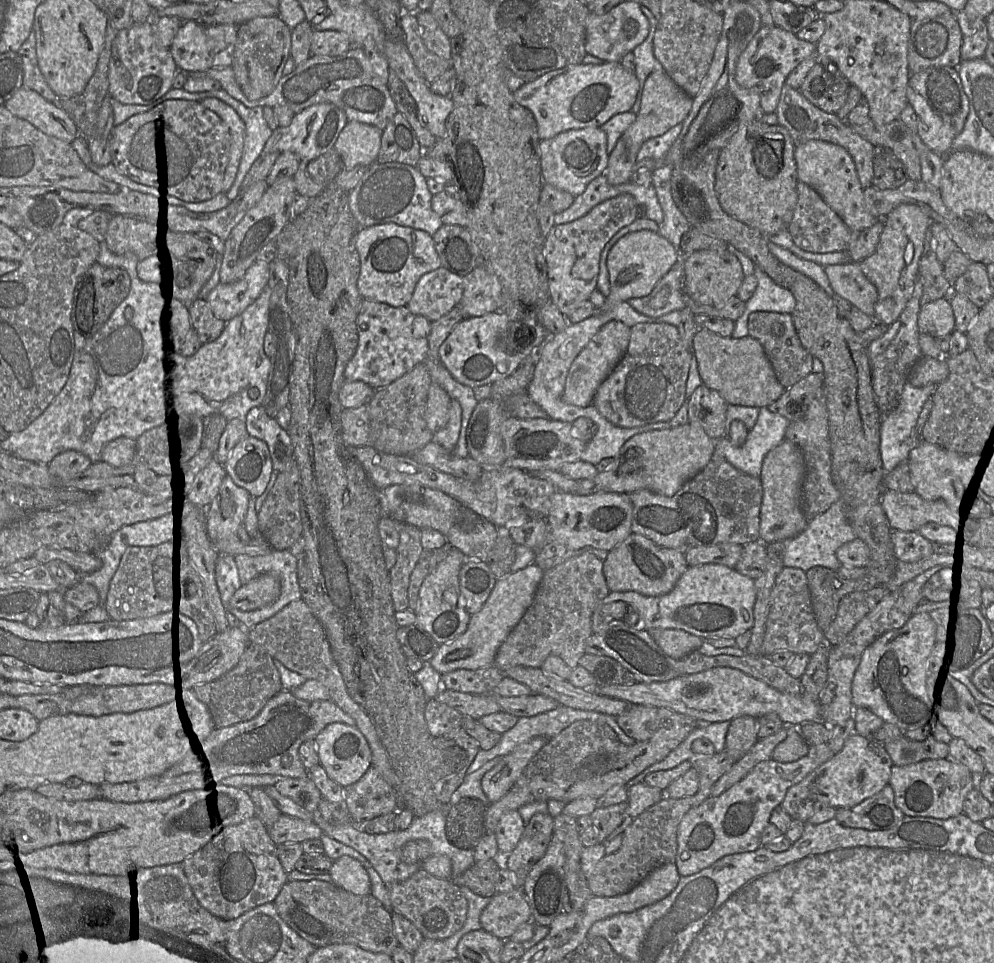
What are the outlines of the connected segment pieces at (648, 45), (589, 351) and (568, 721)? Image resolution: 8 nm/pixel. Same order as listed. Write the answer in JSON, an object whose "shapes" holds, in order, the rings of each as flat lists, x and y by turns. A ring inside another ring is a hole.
{"shapes":[[[640,4,640,8,648,19,649,32,645,40,633,50,635,60,635,75,639,81,636,100,631,109,631,111,635,114,639,112,642,91,648,75,650,75,652,72,664,71,662,64,656,59,653,52,653,38,656,32,657,20,647,7]],[[611,320,600,327,570,366,562,395,564,401,579,407,586,407,593,402,600,384,613,372,625,355,630,331,631,328,619,320]],[[561,705,553,710,550,710,548,712,544,712,544,713,541,713,541,714,538,714,532,717,518,718,516,725,512,727,510,730,508,730,507,732,505,732,504,734,502,734,500,741,495,747,487,751,479,750,475,759,469,766,466,772,466,775,472,774,473,772,480,769,485,763,487,763,488,761,496,757,503,757,504,755,513,751,519,745,531,740,534,737,544,736,548,740,550,740,554,738,555,736,557,736,559,733,561,733,564,729,566,729,568,726,570,726,574,722,582,721,582,720,603,721,607,723,615,731,618,739,623,744,633,745,635,743,635,740,625,734,625,732,622,730,622,728,618,724,616,718,617,717,614,717,608,714,603,714,600,712,578,710,578,709,561,706]]]}

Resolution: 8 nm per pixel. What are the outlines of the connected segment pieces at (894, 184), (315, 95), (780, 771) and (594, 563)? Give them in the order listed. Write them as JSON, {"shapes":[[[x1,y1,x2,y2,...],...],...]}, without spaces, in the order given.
{"shapes":[[[884,146,874,147,873,173,872,186,879,190,896,189,908,180,903,163]],[[352,46,339,56,311,55,290,74,283,75,273,91,259,100,249,100,236,81,231,66,213,67,207,71,194,71,189,76,211,77,220,82,221,88,247,107,286,106,295,114,321,103,331,103,340,108,347,120,372,125,384,130,398,112,387,83,373,71,372,65,361,46]],[[812,754,789,763,766,760,720,796,710,796,699,806,691,808,678,826,674,862,678,873,683,877,690,876,724,856,757,850,761,846,761,834,770,823,771,813,782,803,787,790,820,765]],[[590,552,544,571,530,606,499,647,493,666,502,673,515,666,541,668,548,656,556,655,575,669,585,654,585,642,593,633,592,614,609,592,603,561]]]}

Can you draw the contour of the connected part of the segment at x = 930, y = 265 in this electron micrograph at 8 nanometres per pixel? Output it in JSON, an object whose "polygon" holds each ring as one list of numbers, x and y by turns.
{"polygon":[[929,229,919,262,919,280,922,283,921,306,943,298,950,291,950,282,944,276,943,265,938,262,933,250,933,238]]}

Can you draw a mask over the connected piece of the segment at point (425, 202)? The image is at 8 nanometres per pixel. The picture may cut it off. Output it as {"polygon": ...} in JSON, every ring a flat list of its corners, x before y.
{"polygon":[[375,162,349,193,349,207,360,228,395,223,433,236,443,223,432,209,432,198,427,178,417,167,398,162]]}

